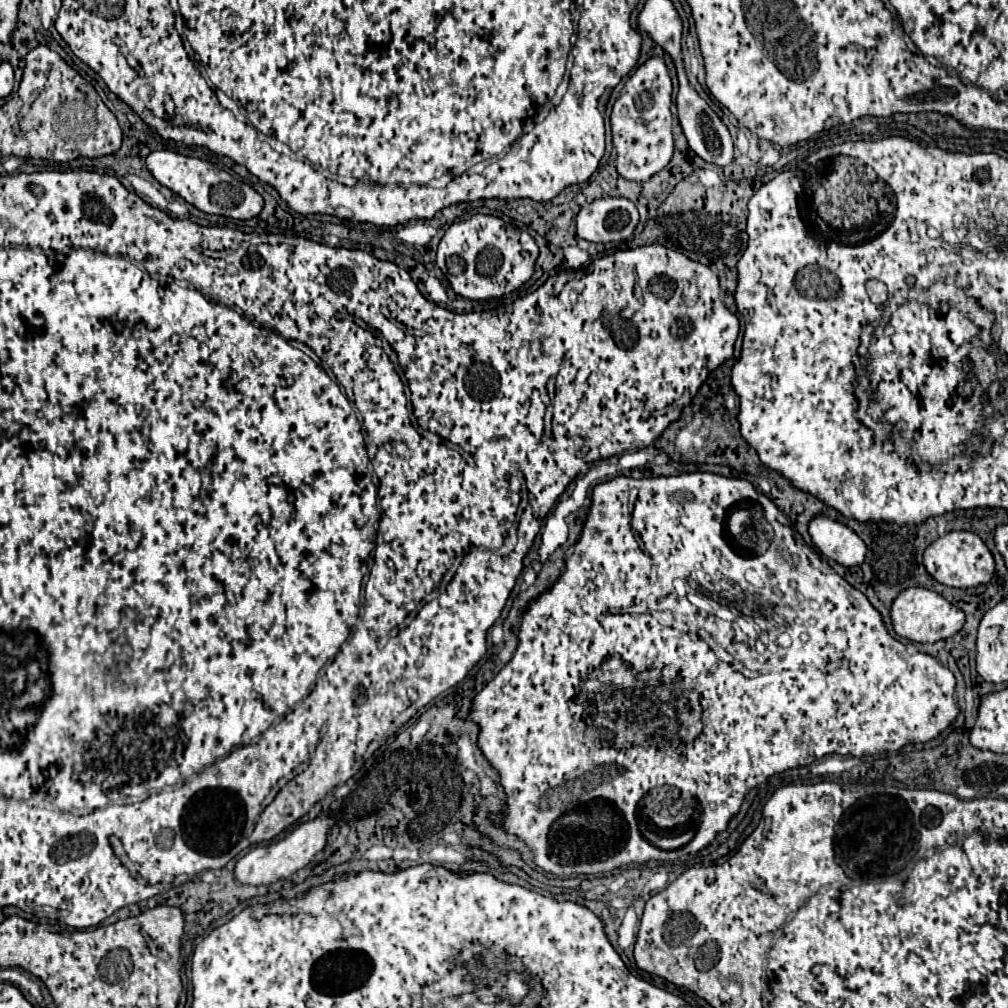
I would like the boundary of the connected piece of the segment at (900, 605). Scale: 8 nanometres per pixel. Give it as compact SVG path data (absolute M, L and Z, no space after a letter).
M910 587L900 591L898 597L892 601L890 617L892 617L894 631L900 637L916 643L936 643L940 639L950 639L964 625L964 613L956 605L948 603L936 591L930 591L924 587Z

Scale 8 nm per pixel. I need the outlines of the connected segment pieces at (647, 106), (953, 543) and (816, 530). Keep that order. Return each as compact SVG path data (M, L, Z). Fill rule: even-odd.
M652 57L640 65L624 85L624 93L614 103L610 125L616 147L616 169L628 181L648 181L672 159L672 79L664 59Z
M950 531L950 533L938 537L932 545L928 545L928 549L924 551L924 567L942 585L968 589L968 587L988 583L992 579L992 575L994 575L994 557L976 533Z
M816 515L808 525L808 533L820 553L828 559L834 559L836 563L854 567L864 561L866 545L850 527L826 515Z

